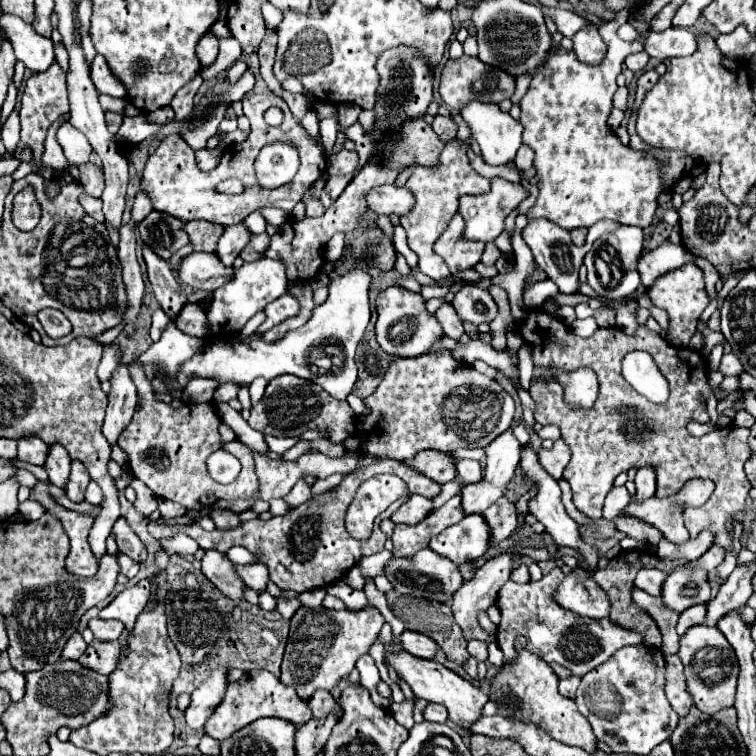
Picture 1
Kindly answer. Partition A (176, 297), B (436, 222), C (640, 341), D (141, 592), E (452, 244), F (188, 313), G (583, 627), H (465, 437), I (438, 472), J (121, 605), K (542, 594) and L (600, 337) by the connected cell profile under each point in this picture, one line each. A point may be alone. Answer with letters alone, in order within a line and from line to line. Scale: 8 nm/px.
A
B
C L
D J
E
F
G K
H
I

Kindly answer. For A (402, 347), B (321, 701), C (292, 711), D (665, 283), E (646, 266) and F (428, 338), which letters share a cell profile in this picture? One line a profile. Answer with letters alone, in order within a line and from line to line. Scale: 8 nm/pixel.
A F
B
C
D
E

